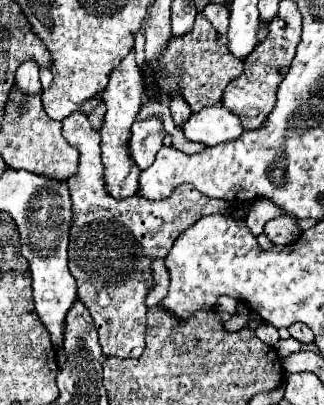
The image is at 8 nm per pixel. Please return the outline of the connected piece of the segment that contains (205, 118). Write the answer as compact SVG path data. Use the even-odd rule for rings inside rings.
M211 105L193 113L185 125L183 133L189 141L199 141L205 145L219 145L237 139L243 133L241 121L227 111L223 105Z

